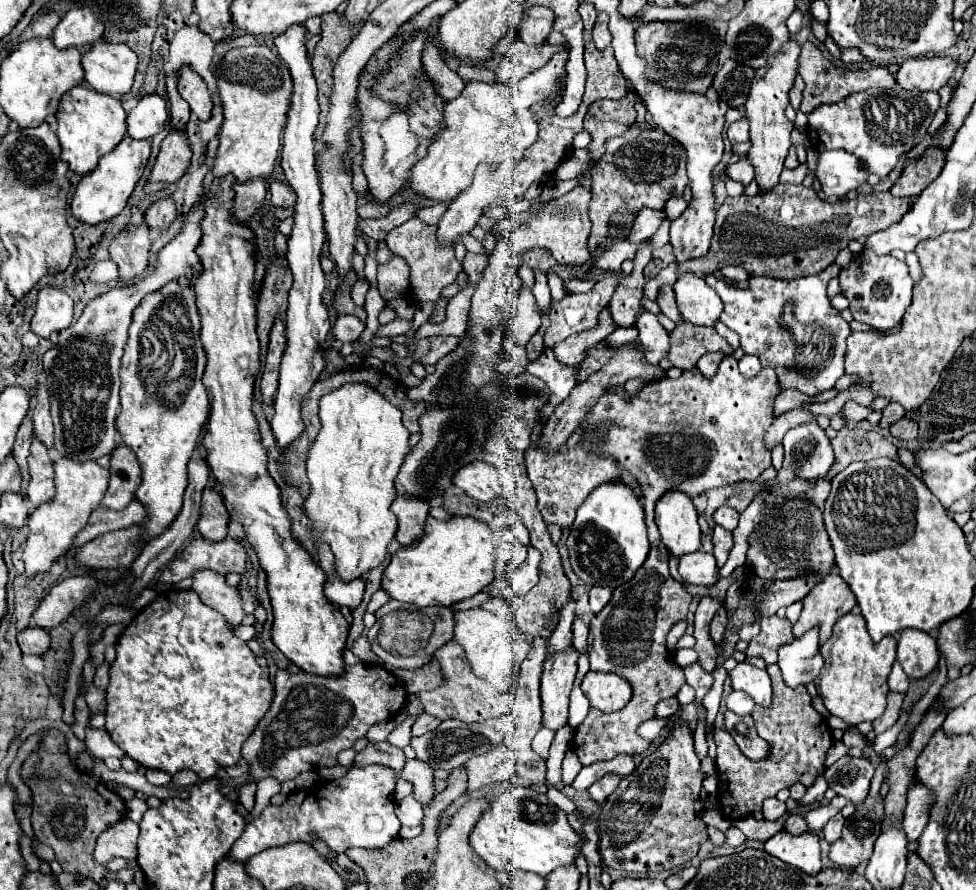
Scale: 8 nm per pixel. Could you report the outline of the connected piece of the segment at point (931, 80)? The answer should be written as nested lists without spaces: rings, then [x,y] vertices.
[[[950,56],[916,58],[916,60],[902,62],[894,78],[896,84],[908,92],[912,92],[914,88],[922,92],[930,92],[930,90],[938,92],[948,82],[954,68],[956,62]]]

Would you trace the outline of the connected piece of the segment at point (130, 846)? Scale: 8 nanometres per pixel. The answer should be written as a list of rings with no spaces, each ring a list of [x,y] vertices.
[[[122,818],[114,826],[110,826],[104,834],[100,834],[94,850],[94,858],[100,864],[108,864],[110,858],[122,856],[126,860],[136,858],[136,838],[138,824],[132,818]]]

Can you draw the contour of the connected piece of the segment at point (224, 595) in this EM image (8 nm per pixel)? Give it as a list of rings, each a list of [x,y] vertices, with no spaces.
[[[202,570],[192,578],[194,578],[192,590],[200,596],[200,600],[206,606],[218,610],[232,626],[238,626],[242,622],[246,612],[242,608],[242,598],[236,586],[228,586],[222,574],[210,570]]]

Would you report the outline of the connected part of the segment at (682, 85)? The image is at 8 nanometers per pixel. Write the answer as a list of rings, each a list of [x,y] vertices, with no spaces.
[[[644,22],[636,28],[636,48],[648,62],[648,74],[672,90],[704,94],[718,70],[722,40],[706,22]]]

